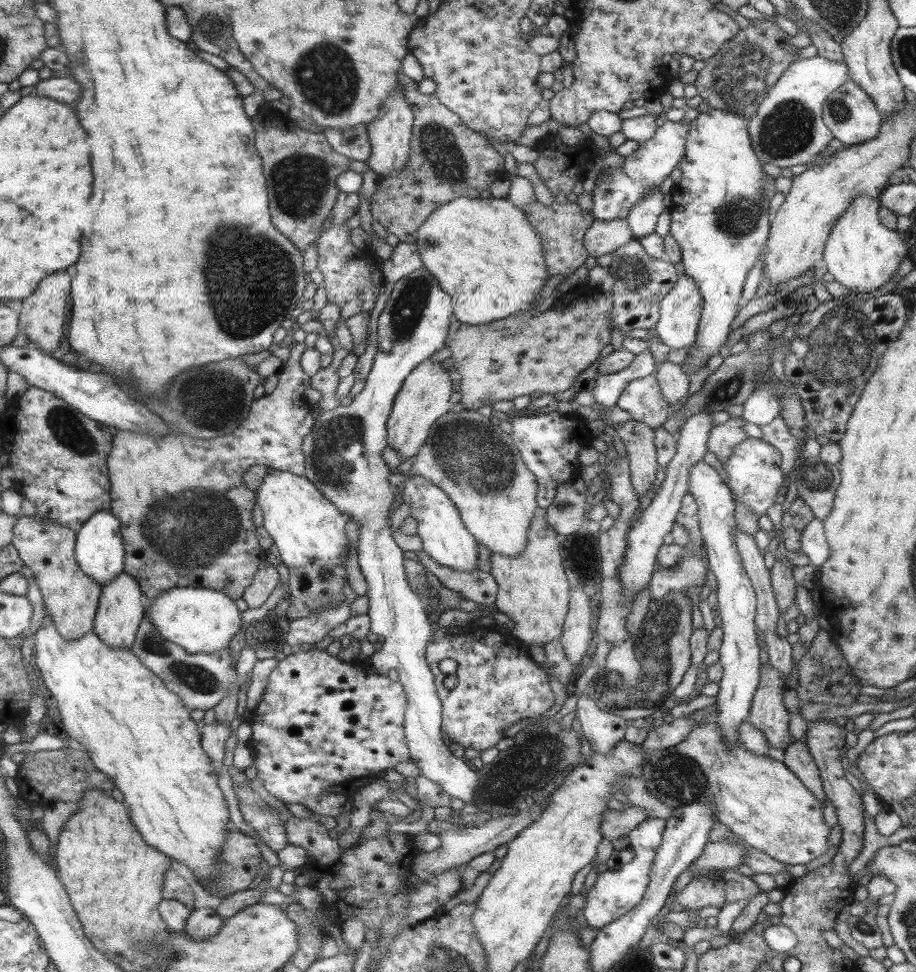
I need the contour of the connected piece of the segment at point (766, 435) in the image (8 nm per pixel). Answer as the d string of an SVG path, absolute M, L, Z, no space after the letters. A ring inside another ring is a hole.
M777 415L769 424L760 426L759 430L761 431L760 439L767 441L767 444L774 445L782 456L781 470L785 481L783 487L778 489L778 496L775 498L775 502L781 504L787 492L787 474L791 471L791 467L798 463L797 450L802 446L801 439L789 433L780 415Z

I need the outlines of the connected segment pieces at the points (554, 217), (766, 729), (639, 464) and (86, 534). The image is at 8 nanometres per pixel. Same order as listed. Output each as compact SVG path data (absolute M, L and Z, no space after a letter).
M536 199L531 200L526 206L521 206L520 210L543 244L543 257L546 258L547 262L546 270L551 276L568 277L573 274L575 268L579 268L585 262L588 253L585 252L583 240L590 229L590 225L595 222L590 213L581 210L573 202L553 203L548 207L540 204Z
M768 662L760 664L759 679L746 722L762 733L774 755L780 758L791 742L787 734L789 716L781 702L783 680Z
M629 419L621 424L611 424L625 446L630 482L635 496L645 496L655 480L655 446L653 430L639 421Z
M107 509L95 513L78 532L76 555L83 571L101 586L119 577L126 567L126 544L122 537L121 519Z

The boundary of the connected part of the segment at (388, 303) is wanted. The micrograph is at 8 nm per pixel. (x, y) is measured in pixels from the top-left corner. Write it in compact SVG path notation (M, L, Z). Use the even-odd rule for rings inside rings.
M419 268L418 270L411 272L408 276L403 276L403 278L397 280L397 282L395 282L393 288L391 289L389 297L385 301L385 305L380 315L378 316L377 354L375 354L375 356L373 357L373 362L369 374L364 380L364 386L362 390L357 393L354 398L352 398L351 403L349 403L347 406L338 404L335 408L322 412L319 416L319 419L315 420L311 430L309 431L309 434L303 437L301 450L304 458L304 472L302 476L304 478L307 478L307 480L310 480L311 483L315 484L315 487L319 488L319 491L322 492L322 495L326 497L327 500L330 500L331 503L335 504L335 507L339 508L339 511L341 511L345 515L349 515L349 519L353 519L353 521L357 523L357 535L359 535L359 538L357 538L357 546L355 546L355 552L357 553L357 565L359 565L359 571L363 573L363 577L365 577L365 583L367 583L367 592L365 592L364 595L368 598L368 610L366 612L369 617L368 633L378 635L382 643L381 649L374 651L374 653L368 658L368 660L371 660L370 668L373 669L375 673L385 675L388 671L394 670L397 673L398 684L402 685L402 688L406 694L406 722L403 723L403 728L405 729L406 748L409 749L410 752L410 761L413 762L413 764L417 766L417 768L419 768L419 771L425 778L427 778L427 780L433 781L435 782L435 784L438 784L443 789L443 791L445 791L450 797L459 798L459 800L462 800L463 803L465 803L465 809L468 809L470 806L472 806L473 799L476 798L475 796L473 796L473 793L475 793L475 785L477 785L477 770L473 769L470 763L467 762L465 759L460 759L455 757L454 755L451 755L448 747L445 746L445 744L443 743L443 733L440 730L442 705L439 701L437 691L434 688L434 676L430 672L430 669L428 668L428 664L426 662L426 646L429 642L429 638L432 637L432 629L429 628L429 624L425 622L425 612L423 612L423 606L421 606L421 602L419 602L419 599L421 598L419 598L417 594L413 594L413 592L409 590L407 582L405 582L405 576L403 576L403 566L401 566L401 564L403 564L403 554L401 554L401 550L399 550L399 548L395 546L395 542L393 542L393 538L391 538L391 528L387 526L389 510L391 510L391 503L393 503L393 494L391 494L393 488L391 488L391 486L389 486L389 482L385 480L385 478L387 478L387 468L385 468L385 462L381 460L381 456L379 456L379 452L381 452L381 450L385 448L385 422L387 422L387 418L390 418L390 412L393 410L395 396L401 390L402 384L406 380L406 376L409 375L410 372L413 371L419 363L423 363L423 360L428 360L431 354L435 354L437 350L445 346L446 337L449 335L450 325L453 322L455 322L454 304L451 300L451 297L447 295L445 291L443 291L443 288L438 283L438 281L435 280L435 277L431 276L431 274L428 274L425 268Z

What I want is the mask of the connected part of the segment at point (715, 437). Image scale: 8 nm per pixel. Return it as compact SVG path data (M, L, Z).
M729 417L727 422L713 425L709 430L706 449L713 452L721 464L725 463L727 457L733 453L733 446L749 437L742 429L744 424L742 417Z

